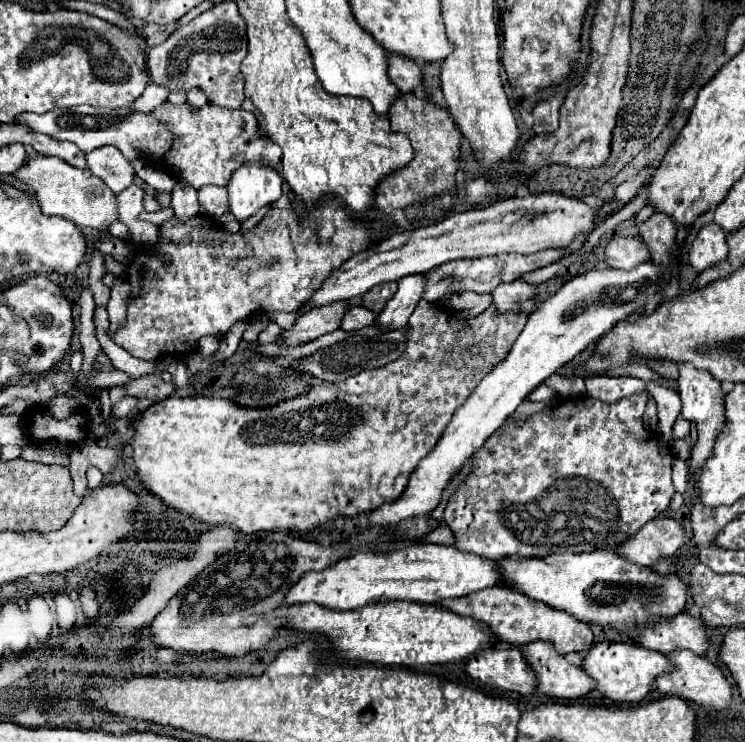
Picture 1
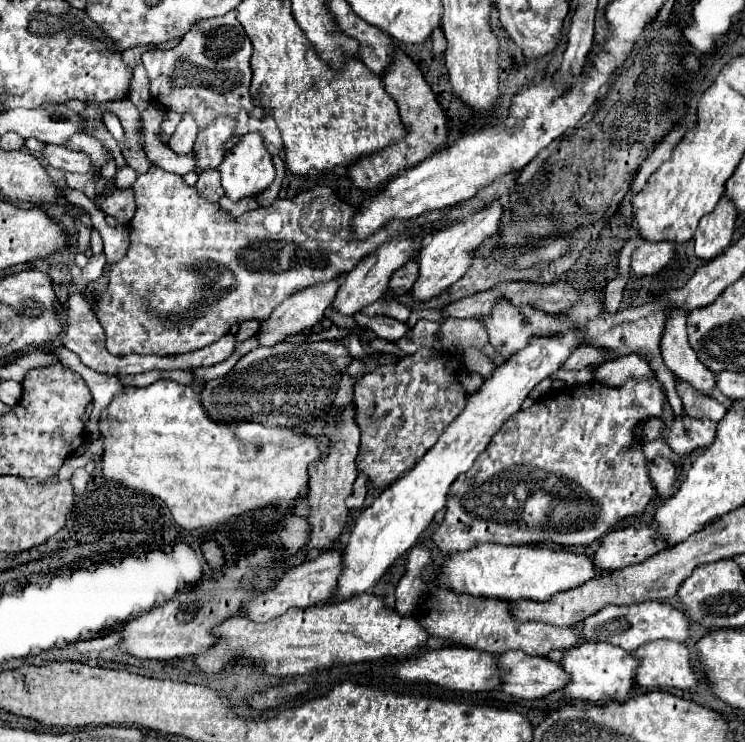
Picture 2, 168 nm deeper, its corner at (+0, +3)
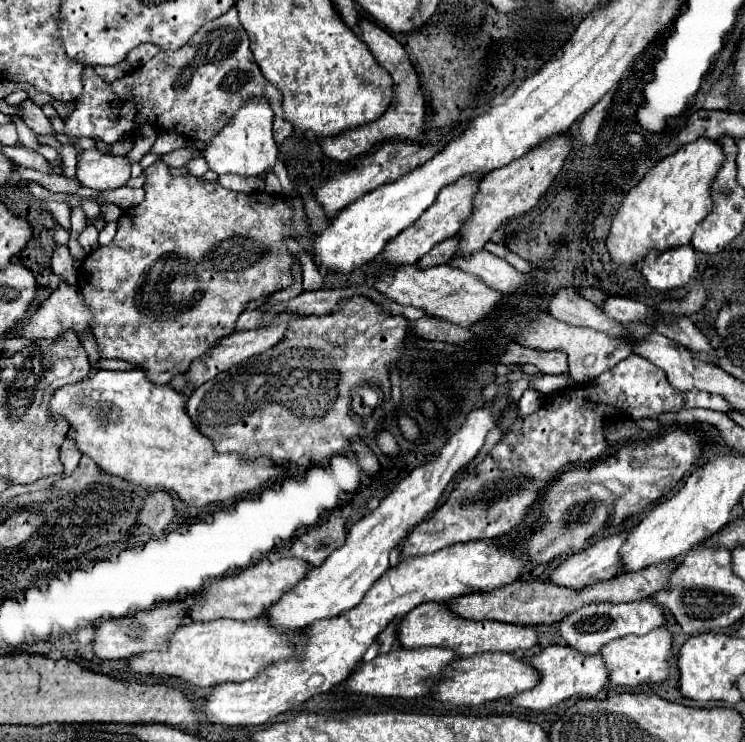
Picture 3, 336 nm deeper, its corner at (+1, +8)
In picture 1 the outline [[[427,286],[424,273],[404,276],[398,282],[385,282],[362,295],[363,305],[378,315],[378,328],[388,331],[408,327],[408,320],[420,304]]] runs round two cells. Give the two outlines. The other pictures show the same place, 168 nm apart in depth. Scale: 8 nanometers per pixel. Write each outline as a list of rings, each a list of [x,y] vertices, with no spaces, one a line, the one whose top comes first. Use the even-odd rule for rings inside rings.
[[[424,273],[401,278],[396,294],[378,315],[378,328],[393,331],[408,327],[409,317],[420,304],[426,286],[427,277]]]
[[[394,281],[373,286],[365,295],[362,295],[364,307],[379,315],[379,313],[386,308],[386,304],[388,304],[389,300],[396,294],[397,289],[398,282]]]

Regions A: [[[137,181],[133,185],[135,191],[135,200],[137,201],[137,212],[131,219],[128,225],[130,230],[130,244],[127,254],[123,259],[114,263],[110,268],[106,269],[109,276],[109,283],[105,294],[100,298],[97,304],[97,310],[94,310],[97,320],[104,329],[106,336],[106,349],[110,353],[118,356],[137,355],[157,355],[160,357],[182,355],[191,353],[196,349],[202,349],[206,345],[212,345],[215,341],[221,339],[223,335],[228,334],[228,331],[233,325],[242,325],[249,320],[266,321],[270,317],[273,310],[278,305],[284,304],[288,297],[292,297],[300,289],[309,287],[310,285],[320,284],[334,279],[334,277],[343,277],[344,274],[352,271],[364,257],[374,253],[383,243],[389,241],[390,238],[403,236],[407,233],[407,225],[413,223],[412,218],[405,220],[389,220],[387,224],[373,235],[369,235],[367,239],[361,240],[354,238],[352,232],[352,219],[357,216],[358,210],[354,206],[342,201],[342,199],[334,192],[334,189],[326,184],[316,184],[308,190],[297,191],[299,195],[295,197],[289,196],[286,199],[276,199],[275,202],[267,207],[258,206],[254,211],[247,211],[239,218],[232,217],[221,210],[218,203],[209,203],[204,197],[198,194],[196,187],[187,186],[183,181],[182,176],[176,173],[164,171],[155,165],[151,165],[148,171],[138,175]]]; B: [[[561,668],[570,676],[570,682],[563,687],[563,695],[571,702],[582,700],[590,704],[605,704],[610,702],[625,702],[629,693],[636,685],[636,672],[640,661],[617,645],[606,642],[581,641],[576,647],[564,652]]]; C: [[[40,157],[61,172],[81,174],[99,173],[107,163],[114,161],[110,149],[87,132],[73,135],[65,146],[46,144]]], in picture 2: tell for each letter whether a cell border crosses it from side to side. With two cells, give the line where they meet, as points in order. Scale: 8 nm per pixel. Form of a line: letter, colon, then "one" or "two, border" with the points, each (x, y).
A: one
B: one
C: two, border (63, 146), (84, 152), (88, 156), (93, 171)

